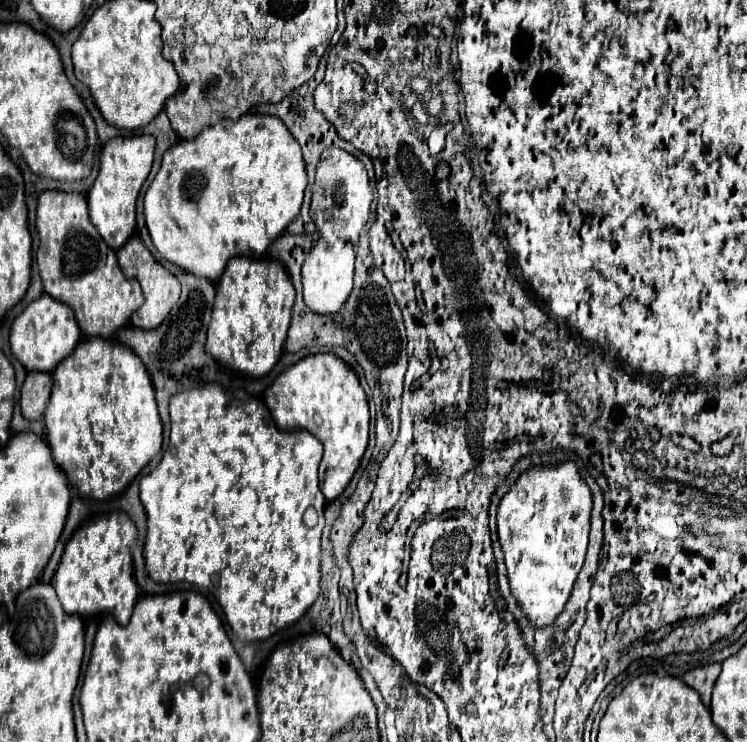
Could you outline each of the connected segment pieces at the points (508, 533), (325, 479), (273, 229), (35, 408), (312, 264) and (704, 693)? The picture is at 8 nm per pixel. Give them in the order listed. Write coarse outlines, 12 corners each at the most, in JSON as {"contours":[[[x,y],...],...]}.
{"contours":[[[576,461],[530,467],[498,505],[510,587],[552,625],[586,555]],[[334,353],[290,365],[264,401],[280,429],[324,445],[334,501],[368,447],[356,373]],[[272,115],[178,141],[144,195],[158,253],[218,281],[298,217]],[[28,373],[20,391],[22,415],[42,419],[50,373]],[[318,239],[302,265],[304,301],[338,313],[352,291],[354,247]],[[710,663],[684,673],[684,683],[698,691],[710,707],[712,687],[722,663]]]}

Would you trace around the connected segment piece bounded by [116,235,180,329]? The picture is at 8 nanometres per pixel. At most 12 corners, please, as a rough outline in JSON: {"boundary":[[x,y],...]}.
{"boundary":[[138,235],[116,255],[146,297],[132,325],[156,329],[180,299],[178,279]]}

